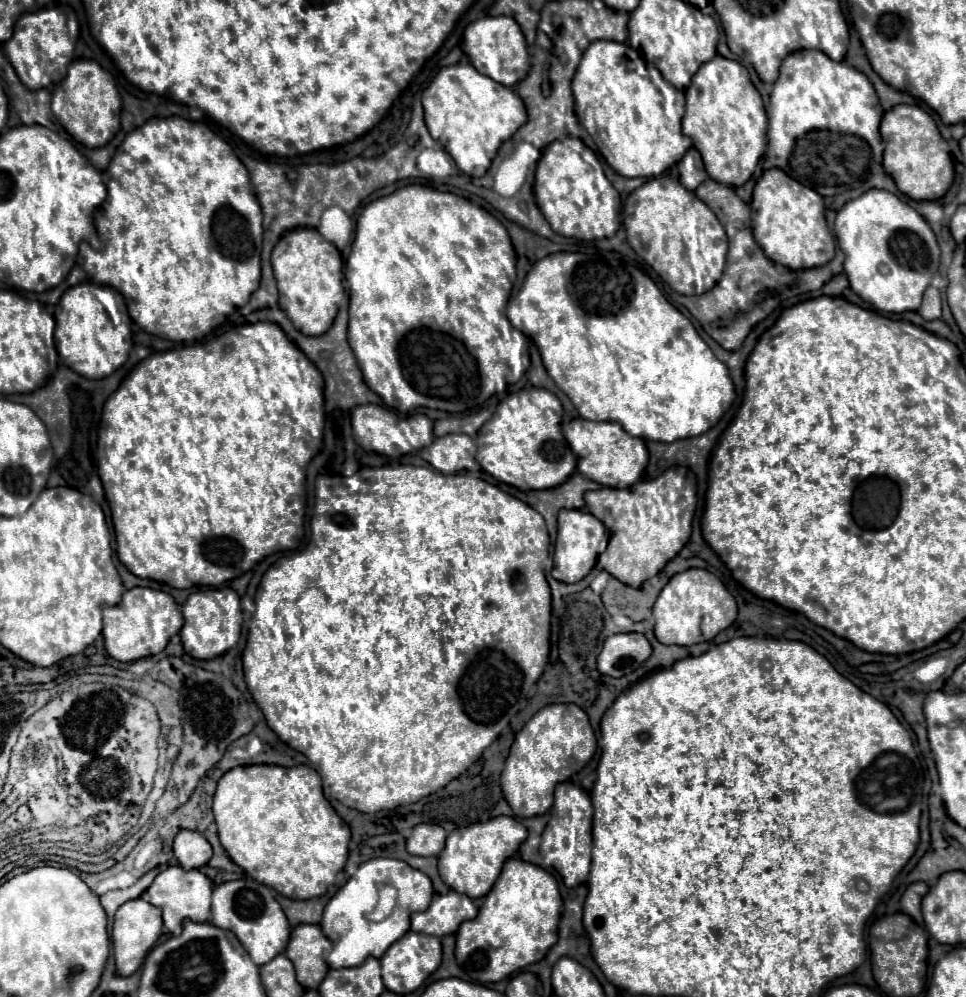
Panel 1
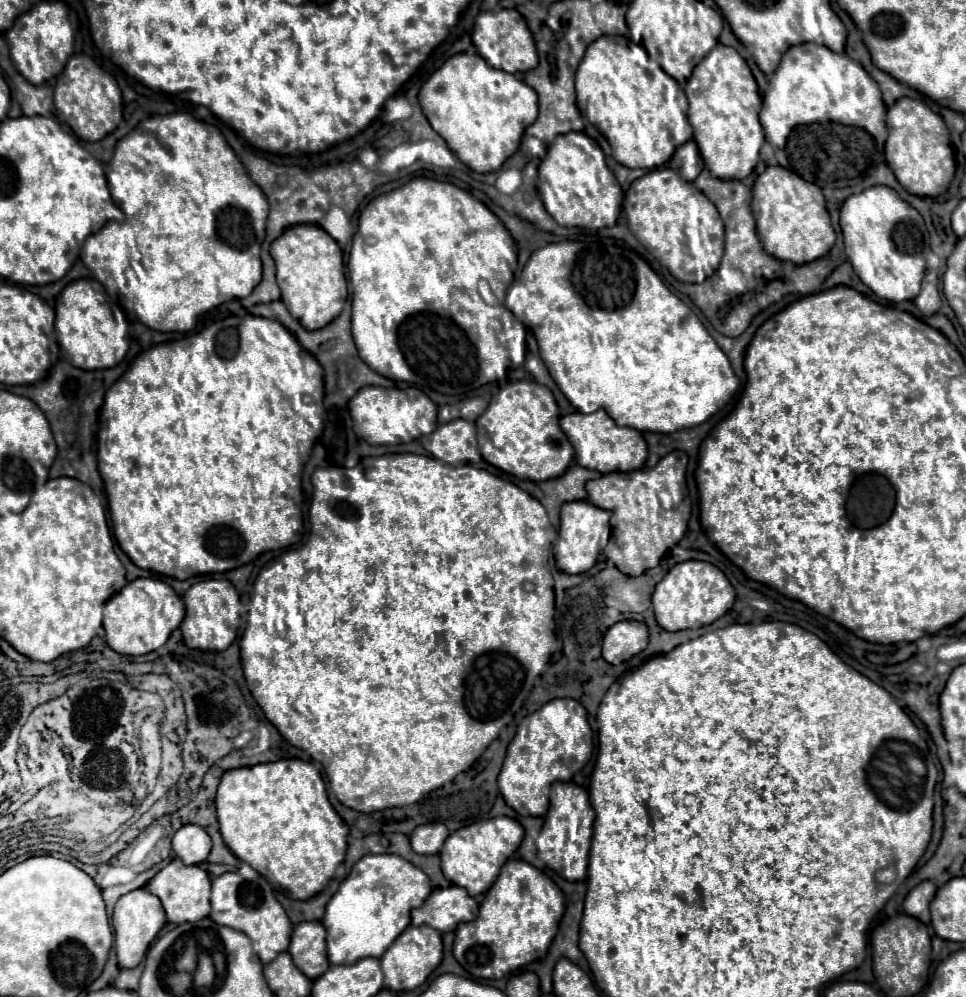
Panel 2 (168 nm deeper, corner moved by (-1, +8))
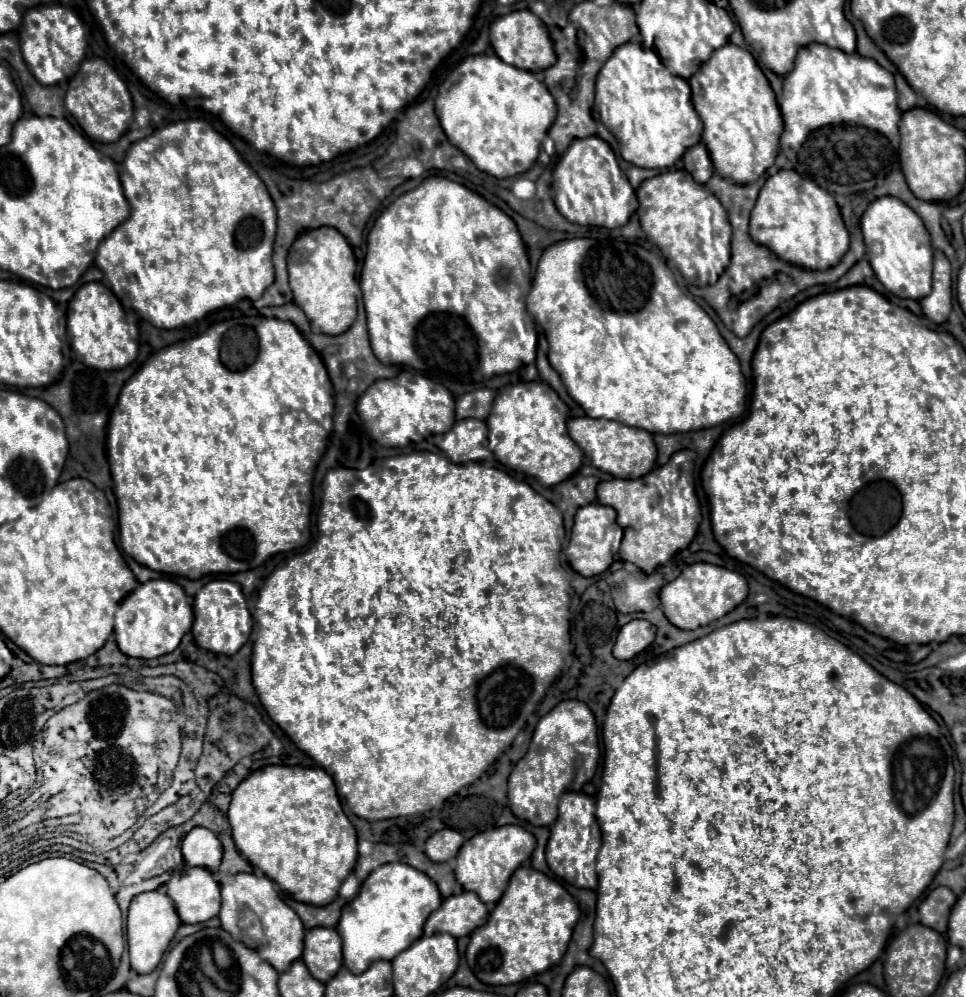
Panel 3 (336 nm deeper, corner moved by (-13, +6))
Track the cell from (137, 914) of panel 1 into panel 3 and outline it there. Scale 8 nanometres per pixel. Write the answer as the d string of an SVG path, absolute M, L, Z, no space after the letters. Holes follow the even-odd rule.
M160 890L142 892L140 896L132 898L130 910L128 910L128 922L126 922L126 938L128 938L130 964L138 974L148 974L158 966L158 962L162 960L162 954L166 952L180 924L182 922L176 916L172 898L166 892L160 892Z

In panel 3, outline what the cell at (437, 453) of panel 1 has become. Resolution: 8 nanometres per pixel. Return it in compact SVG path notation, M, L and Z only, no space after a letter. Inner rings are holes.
M466 418L456 422L446 434L434 436L434 444L454 462L482 462L488 466L496 466L494 454L488 448L486 422L476 418Z

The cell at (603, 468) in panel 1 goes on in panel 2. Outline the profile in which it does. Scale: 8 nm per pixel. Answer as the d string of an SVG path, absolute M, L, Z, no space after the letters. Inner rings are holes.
M604 410L592 412L592 414L566 414L560 418L560 428L568 436L570 444L576 452L576 462L584 468L598 470L602 474L608 472L630 472L640 470L648 458L648 446L638 430L622 428L618 426Z

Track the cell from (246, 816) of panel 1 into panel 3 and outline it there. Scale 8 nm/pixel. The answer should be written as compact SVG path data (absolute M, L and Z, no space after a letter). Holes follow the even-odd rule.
M264 766L252 772L232 792L228 820L232 826L234 844L248 858L248 862L274 880L280 890L292 894L294 900L304 904L330 904L358 858L356 830L340 806L332 776L324 768Z

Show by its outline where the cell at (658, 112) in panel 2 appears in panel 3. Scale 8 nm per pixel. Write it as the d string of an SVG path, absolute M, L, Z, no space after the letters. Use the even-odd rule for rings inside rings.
M626 42L614 50L614 54L600 68L595 82L594 109L600 114L600 122L618 138L620 154L626 162L640 168L670 168L682 154L700 142L702 120L692 104L689 80L668 72L668 66L656 56L656 52L644 48L638 42Z

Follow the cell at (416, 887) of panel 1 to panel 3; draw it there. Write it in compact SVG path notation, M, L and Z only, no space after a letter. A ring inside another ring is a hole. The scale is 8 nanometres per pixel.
M404 862L382 864L368 874L354 900L342 908L336 930L342 936L344 966L350 972L364 972L376 960L392 960L412 940L422 936L424 920L442 904L436 882Z

